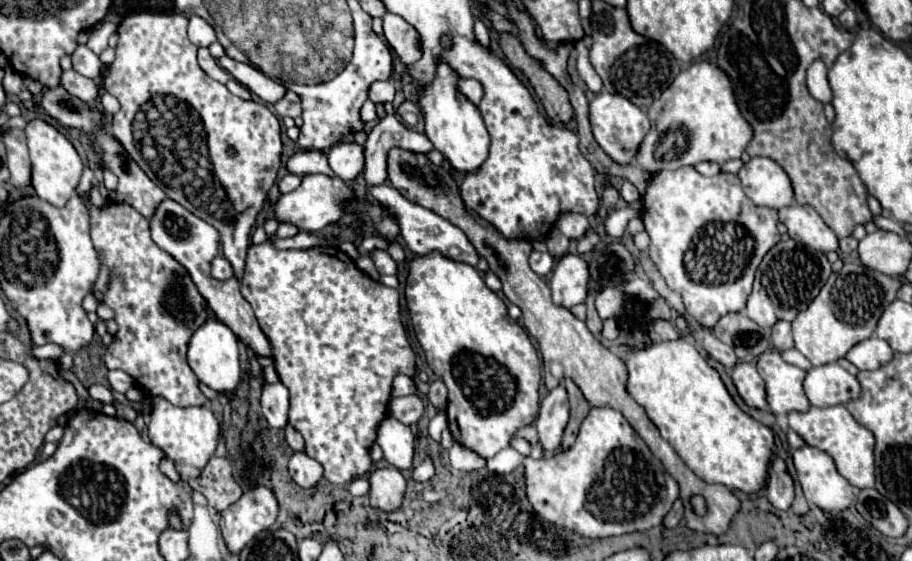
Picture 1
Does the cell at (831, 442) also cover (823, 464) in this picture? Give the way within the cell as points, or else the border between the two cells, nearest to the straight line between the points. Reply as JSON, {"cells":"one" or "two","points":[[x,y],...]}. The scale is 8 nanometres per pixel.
{"cells":"two","points":[[806,444],[828,453],[833,458],[837,471],[856,490]]}

